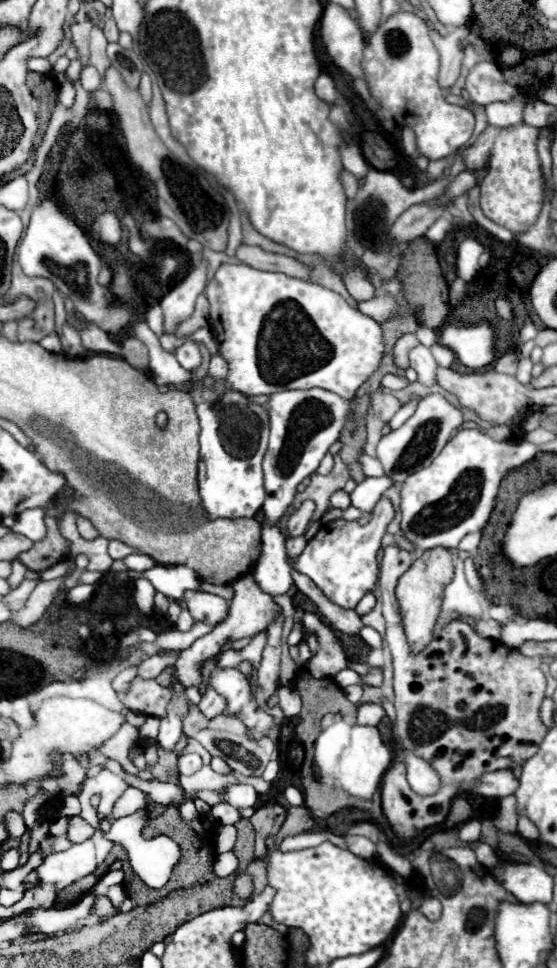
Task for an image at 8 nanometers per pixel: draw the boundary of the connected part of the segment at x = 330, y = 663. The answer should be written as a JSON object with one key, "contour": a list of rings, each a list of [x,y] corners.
{"contour":[[[304,613],[302,617],[302,631],[306,635],[316,635],[320,643],[320,651],[310,659],[310,673],[314,677],[336,677],[342,669],[348,669],[348,653],[340,639],[334,635],[334,631],[316,615],[316,613]]]}

